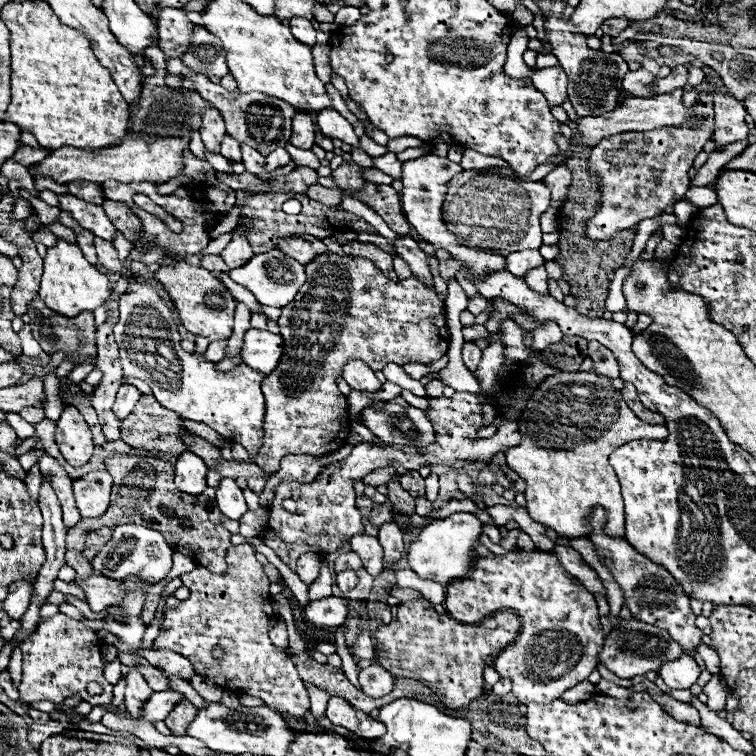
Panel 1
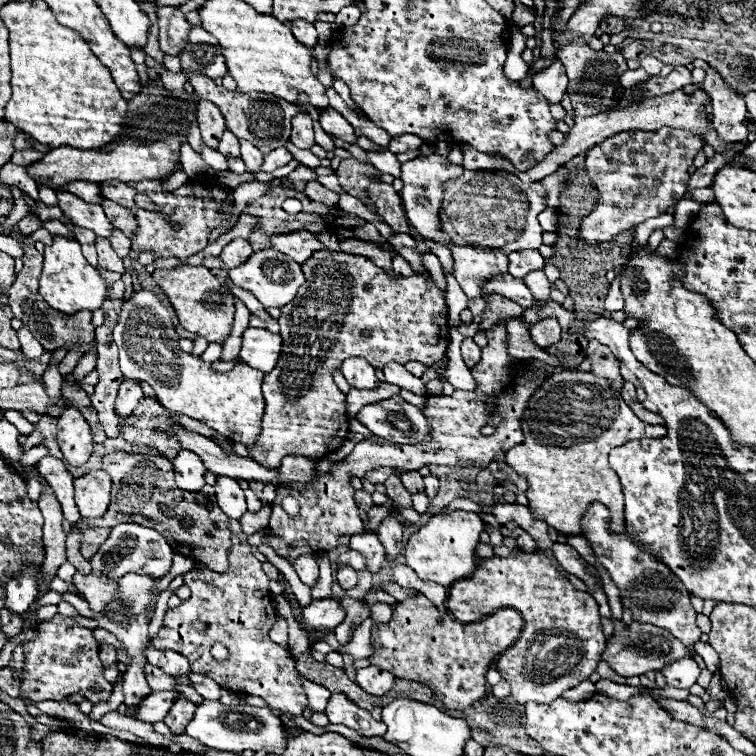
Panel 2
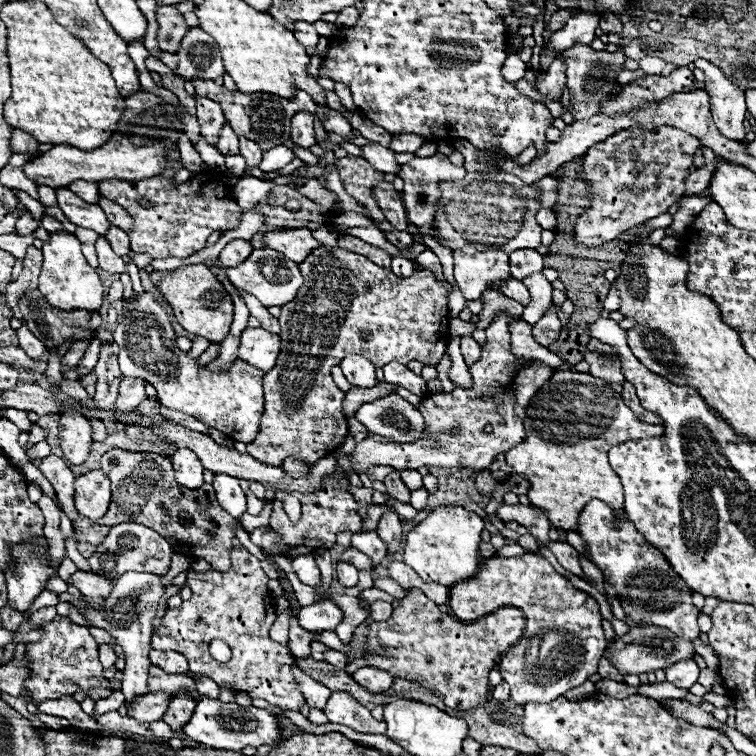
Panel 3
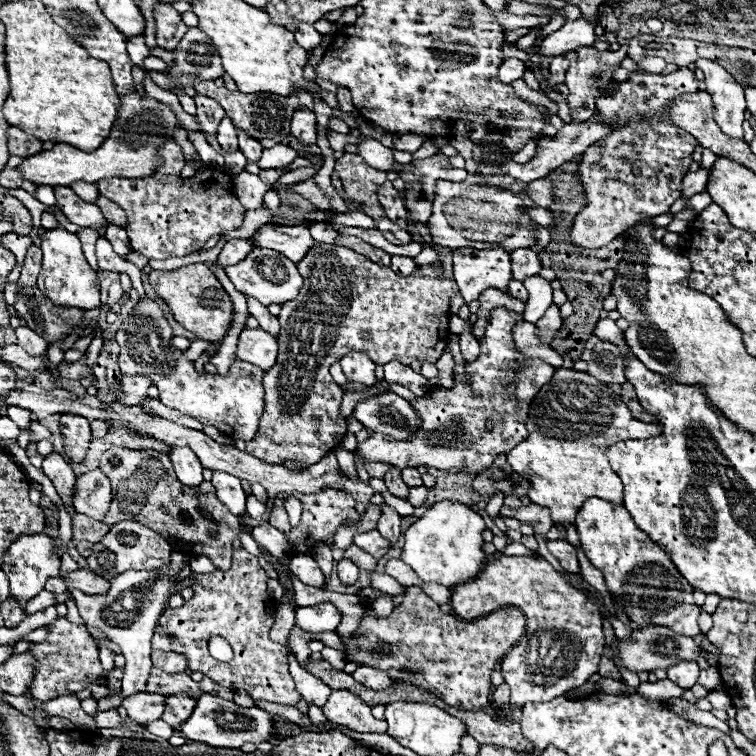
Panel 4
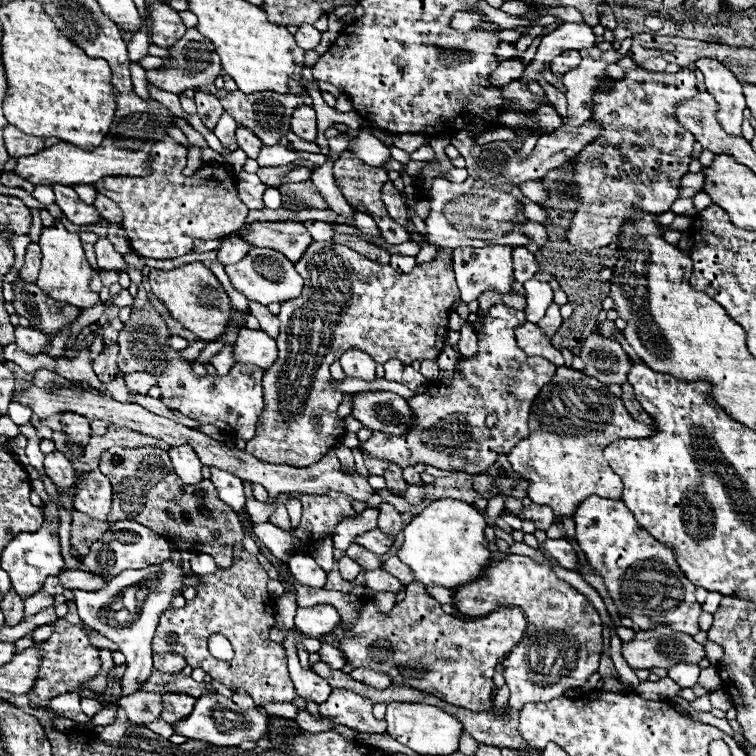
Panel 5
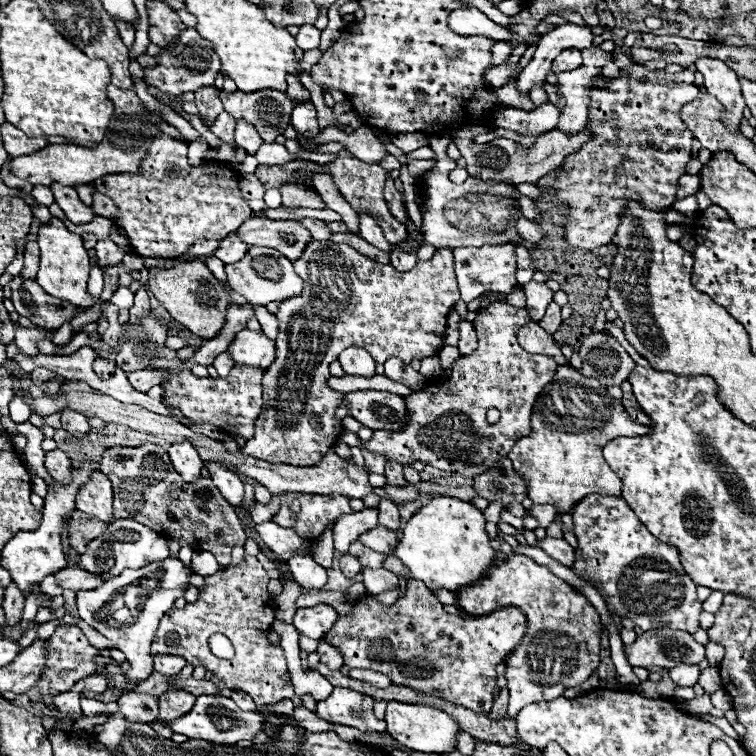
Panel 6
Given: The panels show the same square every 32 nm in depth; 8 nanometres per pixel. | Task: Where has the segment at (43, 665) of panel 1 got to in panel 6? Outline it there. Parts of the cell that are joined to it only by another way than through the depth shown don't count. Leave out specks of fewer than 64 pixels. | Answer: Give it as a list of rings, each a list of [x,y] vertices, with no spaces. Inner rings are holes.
[[[60,622],[56,626],[56,632],[50,636],[50,640],[46,644],[46,664],[44,664],[40,680],[38,680],[40,696],[56,696],[56,694],[68,692],[76,686],[76,682],[80,682],[88,676],[94,676],[98,672],[98,666],[94,660],[96,654],[98,654],[98,650],[94,646],[90,646],[90,642],[86,640],[86,636],[82,634],[82,630],[78,626]]]

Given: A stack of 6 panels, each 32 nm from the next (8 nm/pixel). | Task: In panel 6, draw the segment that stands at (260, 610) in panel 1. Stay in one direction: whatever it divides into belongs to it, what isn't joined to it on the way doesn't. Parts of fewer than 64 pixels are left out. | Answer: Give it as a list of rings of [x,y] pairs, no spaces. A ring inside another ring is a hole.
[[[244,554],[244,560],[236,566],[218,570],[212,576],[204,576],[206,586],[200,590],[196,602],[184,608],[172,608],[160,620],[158,632],[152,642],[152,654],[176,654],[184,656],[192,666],[204,666],[230,690],[242,690],[252,696],[256,708],[266,712],[268,704],[294,698],[294,688],[286,682],[286,658],[282,648],[268,642],[268,632],[274,622],[274,602],[266,590],[268,574],[256,556]],[[222,632],[234,644],[236,656],[232,660],[220,660],[212,656],[208,638]]]

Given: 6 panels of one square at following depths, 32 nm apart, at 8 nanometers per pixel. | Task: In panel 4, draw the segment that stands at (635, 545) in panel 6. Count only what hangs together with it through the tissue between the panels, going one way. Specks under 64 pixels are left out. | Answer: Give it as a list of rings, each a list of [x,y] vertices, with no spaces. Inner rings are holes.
[[[590,498],[576,516],[576,530],[584,554],[598,570],[602,570],[606,586],[610,588],[618,606],[636,626],[666,626],[688,638],[700,634],[696,622],[700,608],[694,604],[694,588],[680,576],[680,572],[676,572],[670,556],[636,528],[624,506]]]

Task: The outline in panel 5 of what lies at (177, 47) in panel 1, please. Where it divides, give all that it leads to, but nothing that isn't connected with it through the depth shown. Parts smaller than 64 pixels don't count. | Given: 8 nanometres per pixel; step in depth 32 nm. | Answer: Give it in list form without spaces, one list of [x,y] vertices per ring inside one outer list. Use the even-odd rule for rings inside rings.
[[[154,2],[150,6],[150,14],[152,14],[152,38],[154,44],[160,48],[172,48],[176,44],[176,40],[180,40],[180,36],[184,36],[186,26],[182,24],[182,18],[178,16],[178,12],[174,8],[170,8],[164,2]]]

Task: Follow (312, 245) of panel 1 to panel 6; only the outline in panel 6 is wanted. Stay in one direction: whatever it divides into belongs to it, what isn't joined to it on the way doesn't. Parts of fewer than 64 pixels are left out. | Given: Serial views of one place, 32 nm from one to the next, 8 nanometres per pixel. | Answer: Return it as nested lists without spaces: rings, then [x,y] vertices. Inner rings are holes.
[[[248,218],[236,232],[250,246],[274,248],[288,260],[296,262],[308,242],[312,240],[310,232],[296,220],[262,220]]]

